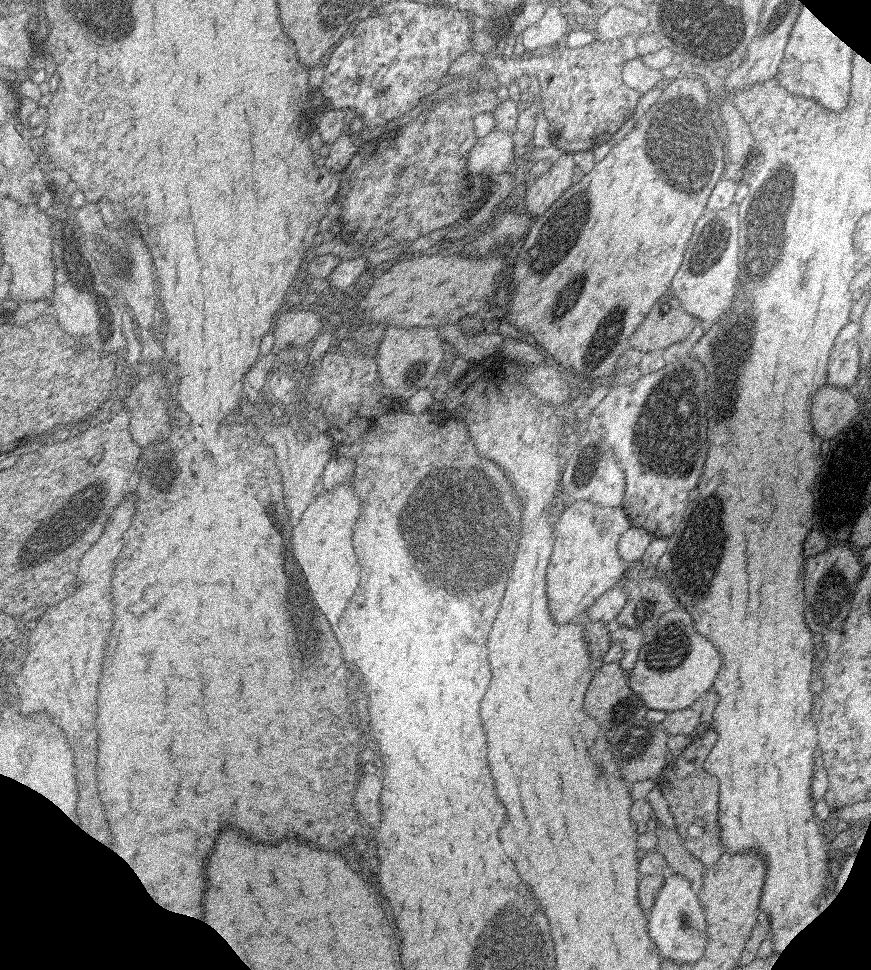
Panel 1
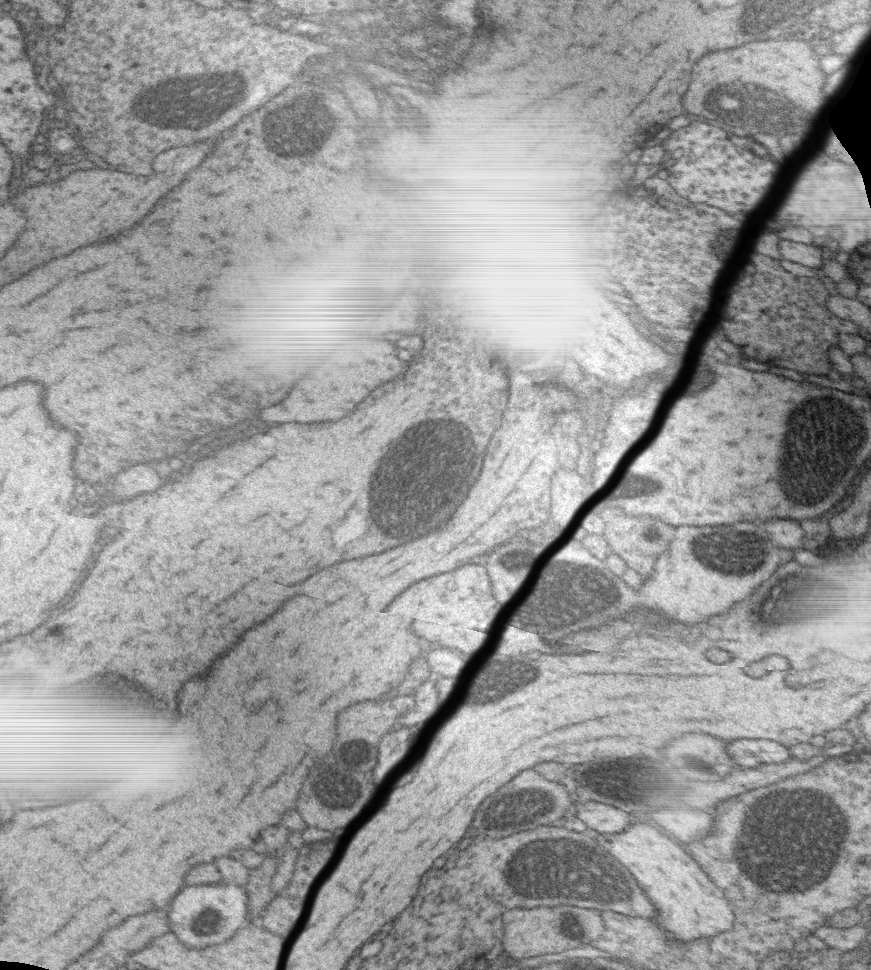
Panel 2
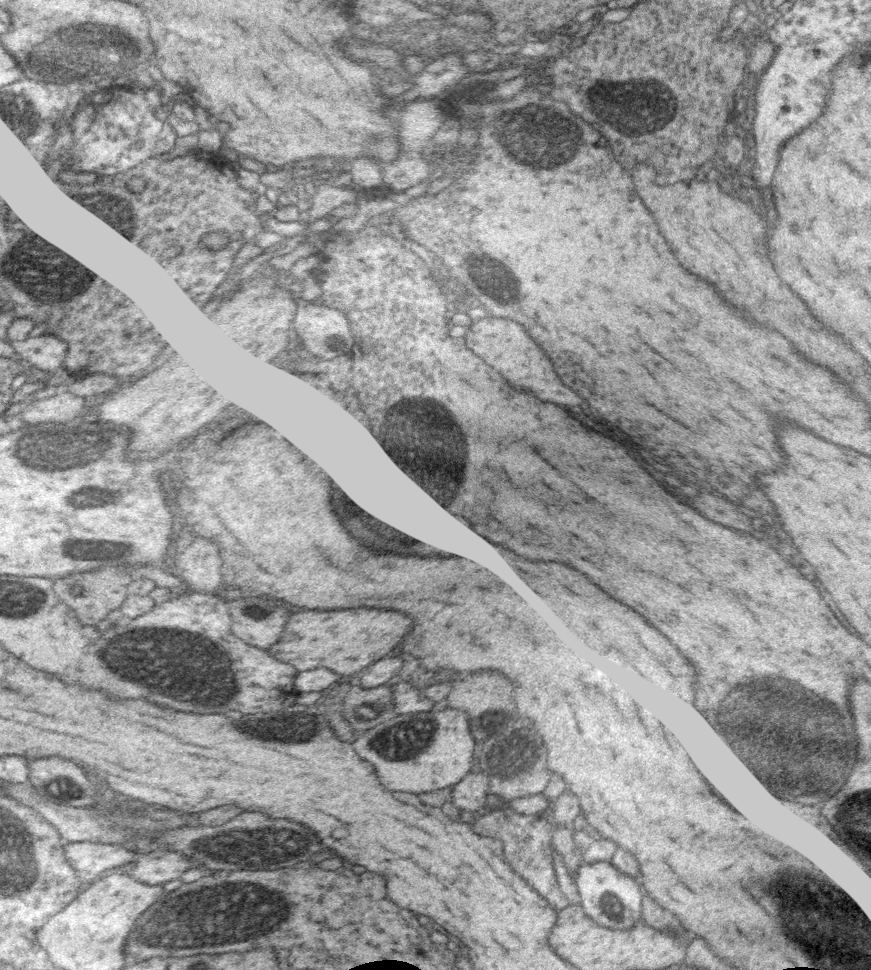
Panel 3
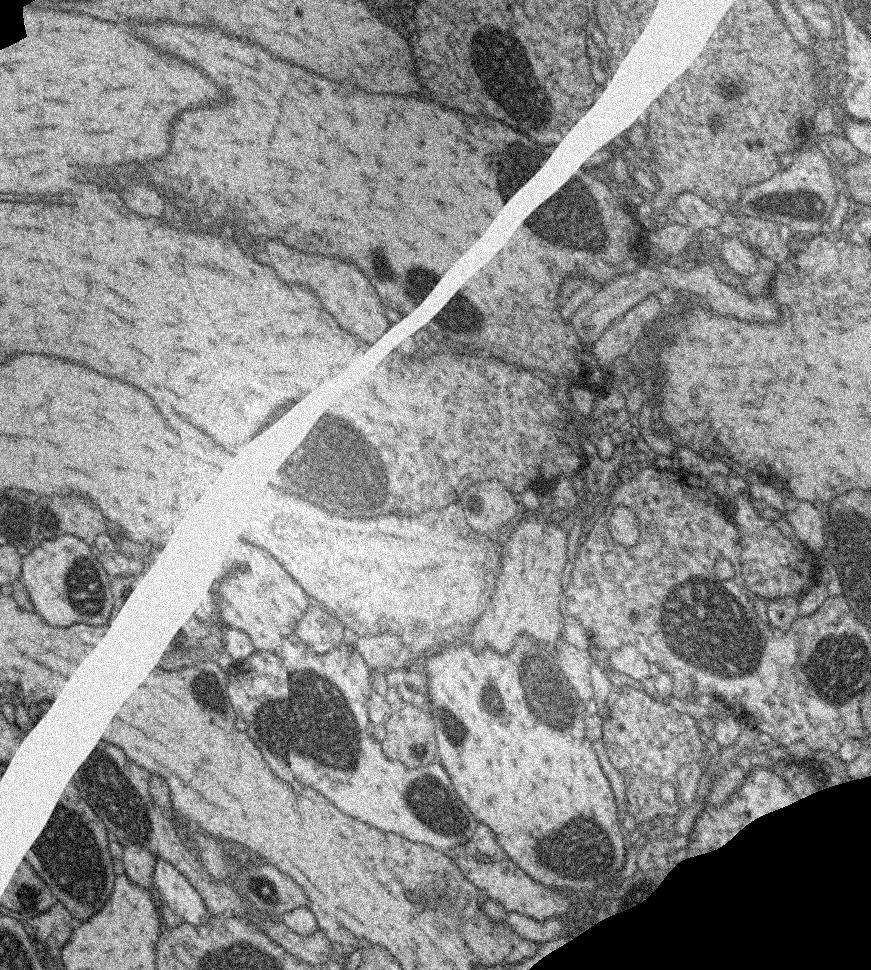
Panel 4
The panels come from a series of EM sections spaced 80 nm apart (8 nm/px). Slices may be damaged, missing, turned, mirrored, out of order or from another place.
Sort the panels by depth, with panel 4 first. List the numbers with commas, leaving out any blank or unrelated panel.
4, 3, 2, 1

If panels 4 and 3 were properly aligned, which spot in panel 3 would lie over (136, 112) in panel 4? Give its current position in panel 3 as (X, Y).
(802, 482)

